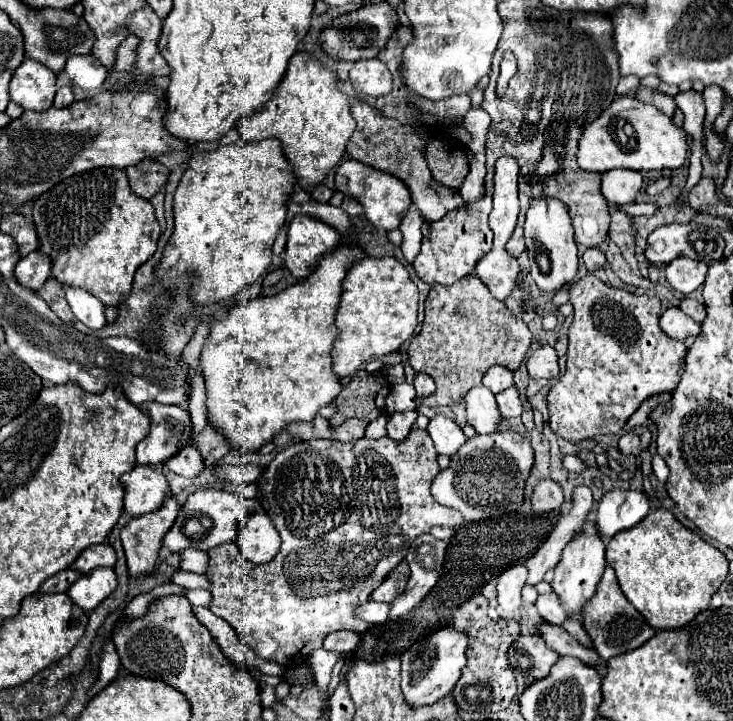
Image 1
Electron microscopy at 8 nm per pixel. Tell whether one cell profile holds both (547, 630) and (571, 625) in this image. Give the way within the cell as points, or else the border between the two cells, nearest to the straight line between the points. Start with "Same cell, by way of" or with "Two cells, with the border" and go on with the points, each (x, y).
Two cells, with the border (562, 626), (572, 637), (575, 637), (575, 640), (580, 642), (580, 645), (595, 650)

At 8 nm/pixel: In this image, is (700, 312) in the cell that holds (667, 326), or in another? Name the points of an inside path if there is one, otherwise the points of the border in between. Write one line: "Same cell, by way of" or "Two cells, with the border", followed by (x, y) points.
Two cells, with the border (678, 304), (679, 308), (686, 315), (689, 315), (696, 323), (700, 324)

